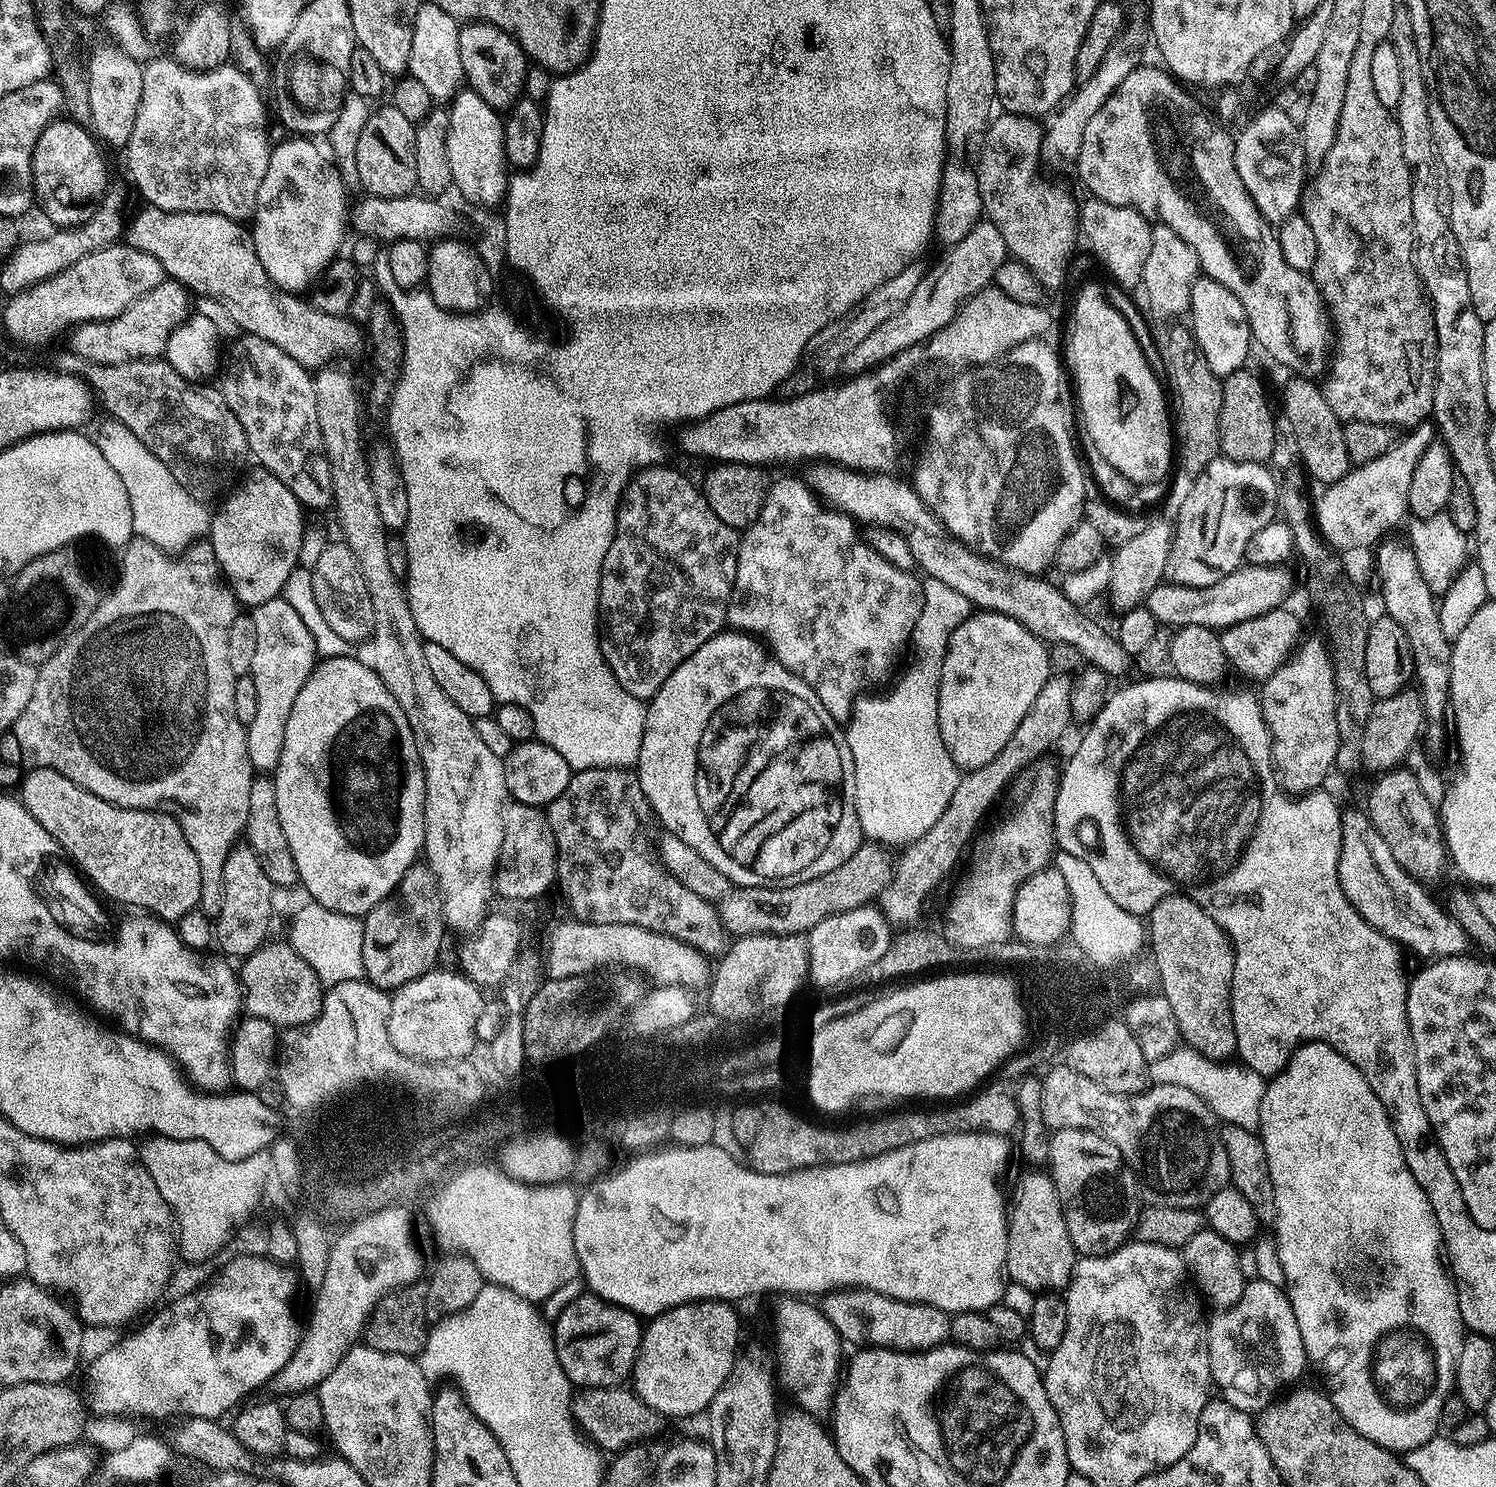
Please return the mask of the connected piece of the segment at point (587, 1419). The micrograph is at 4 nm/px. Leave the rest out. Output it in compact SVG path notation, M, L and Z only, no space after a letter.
M624 1386L585 1388L577 1391L572 1402L572 1414L579 1429L592 1438L593 1445L601 1444L602 1447L614 1448L613 1450L643 1445L643 1440L654 1439L666 1424L665 1417L646 1406L646 1402L642 1402L635 1391Z

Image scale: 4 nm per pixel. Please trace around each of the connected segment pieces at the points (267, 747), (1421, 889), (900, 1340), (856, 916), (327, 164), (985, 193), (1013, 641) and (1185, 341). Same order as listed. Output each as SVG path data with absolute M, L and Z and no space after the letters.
M283 598L255 605L250 615L258 637L258 647L254 649L250 673L257 691L257 709L254 720L246 726L248 753L257 773L272 774L280 761L282 742L286 736L286 718L290 718L298 690L302 690L306 678L310 678L312 669L318 663L318 649L314 646L310 630L306 630L306 622L298 618L298 610L294 610L294 606Z
M1376 828L1343 829L1336 873L1346 898L1356 907L1358 914L1397 945L1406 944L1427 958L1463 956L1469 951L1470 941L1462 926L1428 897L1429 889L1425 885L1408 876L1406 870L1394 862L1390 846L1386 846Z
M862 1288L851 1290L833 1290L819 1301L820 1313L828 1319L830 1326L840 1335L841 1341L856 1346L872 1345L877 1348L894 1348L897 1352L927 1352L929 1348L939 1348L949 1339L952 1331L952 1321L949 1313L929 1304L914 1304L911 1300L891 1300L881 1292L869 1292Z
M865 906L849 912L827 916L806 933L808 951L807 979L820 988L835 989L838 982L852 981L854 974L866 970L870 962L878 962L890 946L893 929L879 907Z
M288 138L285 144L280 144L277 148L273 147L271 149L270 155L268 157L268 165L266 166L266 174L262 178L262 182L258 186L258 198L256 199L256 210L254 215L250 220L250 243L252 249L256 251L256 261L260 264L261 268L264 269L265 274L267 274L268 279L276 285L277 288L290 292L293 294L303 293L303 288L307 286L308 283L315 281L317 277L323 273L324 269L332 263L333 260L337 259L338 253L336 252L340 248L340 243L344 240L344 224L349 223L350 220L350 203L344 197L346 193L346 187L344 185L344 177L342 172L336 165L329 159L323 151L321 153L315 148L313 141L308 138Z
M1017 114L997 115L985 134L984 148L975 169L983 211L1002 234L1007 251L1035 273L1045 289L1052 290L1063 286L1068 263L1072 260L1072 251L1076 248L1078 200L1075 200L1062 185L1051 184L1050 181L1036 176L1036 171L1040 168L1040 147L1044 148L1045 144L1046 132L1039 119Z
M980 610L954 630L946 658L940 664L938 726L940 743L946 746L957 768L986 766L1004 749L1049 675L1045 641L1014 618Z
M1191 327L1170 329L1168 341L1163 341L1160 353L1164 363L1162 376L1170 393L1170 408L1174 413L1174 460L1178 468L1180 464L1182 475L1195 478L1201 476L1206 466L1210 466L1210 462L1221 455L1220 415L1224 381L1214 374L1214 370L1210 370L1206 354L1202 354Z

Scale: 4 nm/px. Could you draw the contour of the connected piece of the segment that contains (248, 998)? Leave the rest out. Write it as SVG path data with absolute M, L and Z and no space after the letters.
M265 942L257 952L243 957L241 964L244 965L239 965L238 979L242 985L242 1008L248 1016L257 1016L285 1029L311 1024L320 1015L325 989L315 970L295 952L291 943Z

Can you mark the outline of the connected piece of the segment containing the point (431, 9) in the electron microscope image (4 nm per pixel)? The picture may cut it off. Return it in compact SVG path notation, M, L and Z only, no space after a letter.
M434 2L421 3L412 23L408 72L414 78L418 78L422 86L426 86L426 91L434 102L450 102L465 83L462 57L458 54L460 30L461 25L456 19L447 16Z

